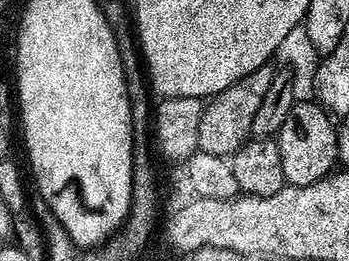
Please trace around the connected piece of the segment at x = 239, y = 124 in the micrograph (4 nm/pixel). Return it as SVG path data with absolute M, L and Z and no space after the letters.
M270 64L262 65L257 71L245 75L233 87L225 87L225 91L215 94L203 106L201 127L197 127L198 152L230 158L251 137L253 119L257 119L257 111L261 111L261 103L265 103L269 85L273 83L276 70Z

